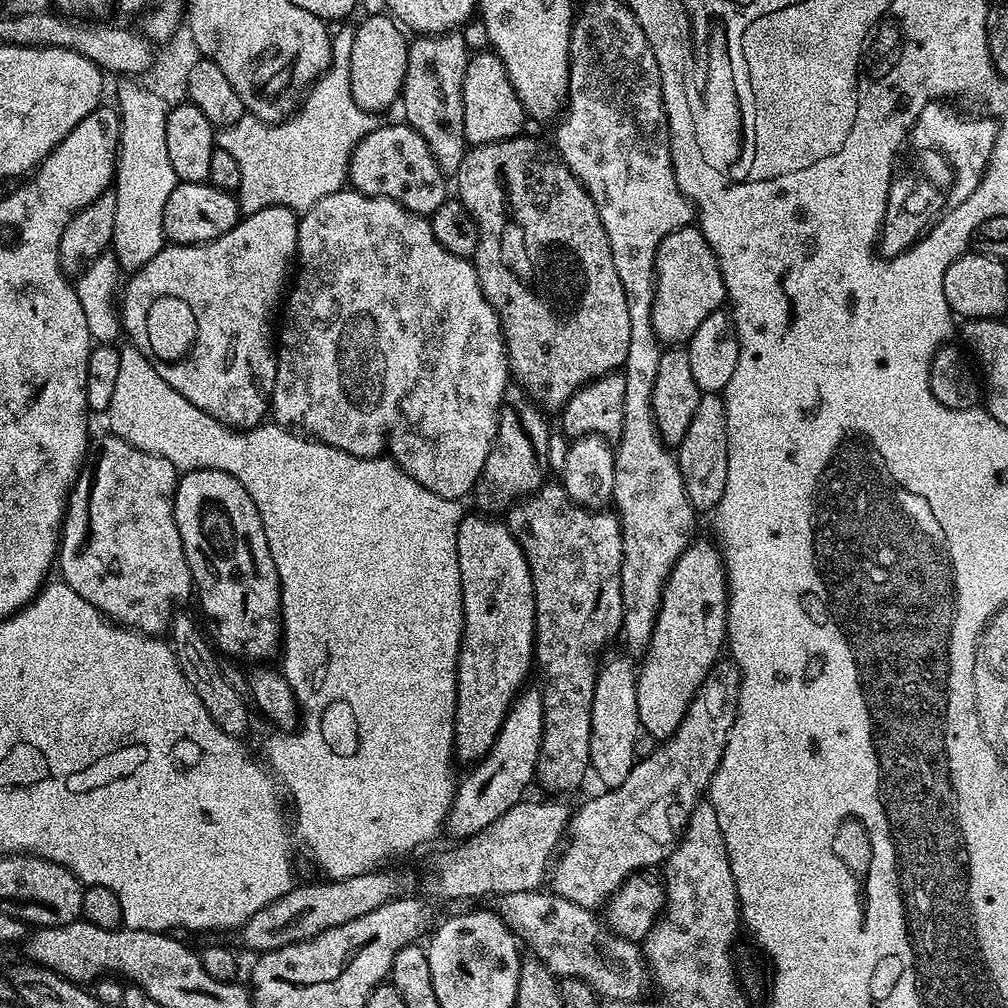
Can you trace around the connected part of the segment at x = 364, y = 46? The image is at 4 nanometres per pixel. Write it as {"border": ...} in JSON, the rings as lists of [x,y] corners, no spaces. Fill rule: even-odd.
{"border":[[[373,13],[367,15],[361,25],[358,24],[355,29],[354,46],[351,47],[350,62],[350,82],[351,94],[354,102],[358,103],[367,112],[380,114],[380,111],[392,105],[395,100],[401,97],[406,66],[408,65],[408,40],[405,39],[403,29],[399,23],[391,16],[385,13]]]}

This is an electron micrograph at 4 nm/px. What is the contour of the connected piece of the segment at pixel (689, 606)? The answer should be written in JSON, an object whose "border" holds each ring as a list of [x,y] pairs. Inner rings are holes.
{"border":[[[693,539],[676,559],[664,587],[648,650],[642,657],[644,665],[638,668],[636,697],[640,727],[656,742],[676,733],[706,674],[710,674],[726,648],[728,578],[724,575],[724,557],[719,547],[708,540]]]}

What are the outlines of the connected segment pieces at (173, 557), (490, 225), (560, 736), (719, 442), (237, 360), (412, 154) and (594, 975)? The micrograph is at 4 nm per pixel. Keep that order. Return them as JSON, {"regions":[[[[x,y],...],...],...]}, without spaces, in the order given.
{"regions":[[[[105,434],[89,447],[80,477],[72,485],[58,553],[58,572],[60,568],[63,583],[68,584],[74,594],[82,594],[90,606],[121,628],[157,638],[171,629],[172,617],[179,609],[176,607],[194,596],[190,566],[174,518],[177,479],[178,470],[166,462],[166,458],[143,452],[117,436]]],[[[521,134],[502,142],[469,147],[462,158],[462,166],[458,166],[456,171],[454,192],[465,210],[471,212],[472,220],[478,226],[480,241],[474,257],[476,273],[482,286],[482,294],[492,303],[493,310],[500,316],[511,379],[523,388],[541,409],[560,410],[583,384],[597,380],[600,376],[607,376],[609,372],[623,369],[626,350],[630,350],[630,310],[626,310],[626,294],[622,291],[622,282],[618,282],[618,270],[614,270],[610,242],[606,238],[606,230],[598,218],[598,210],[590,194],[549,145],[548,149],[542,141],[528,135]]],[[[545,486],[533,492],[531,496],[515,503],[506,513],[506,523],[522,554],[528,563],[528,569],[532,575],[534,586],[534,598],[536,599],[536,647],[534,649],[534,664],[540,668],[540,681],[538,687],[542,694],[542,706],[544,707],[544,733],[542,734],[542,750],[538,754],[536,763],[535,783],[541,784],[548,794],[564,794],[560,792],[572,792],[584,780],[584,775],[589,775],[590,765],[590,722],[592,721],[592,703],[594,702],[594,686],[596,685],[596,673],[600,670],[602,655],[600,651],[604,648],[607,640],[612,640],[621,635],[624,627],[624,611],[622,610],[622,530],[620,529],[620,517],[612,510],[593,510],[590,508],[579,508],[566,494],[563,486]]],[[[701,395],[698,410],[690,418],[690,430],[682,438],[675,453],[680,466],[682,482],[697,513],[711,513],[726,494],[726,466],[728,465],[728,439],[726,438],[726,406],[723,395]]],[[[263,208],[255,212],[253,216],[244,216],[229,232],[222,234],[208,244],[169,243],[154,258],[150,258],[150,262],[146,262],[146,266],[142,266],[138,271],[131,273],[123,285],[122,295],[118,300],[118,311],[123,335],[132,339],[129,340],[131,347],[137,348],[143,356],[151,358],[160,377],[171,388],[178,390],[178,394],[182,394],[182,398],[186,398],[194,406],[198,406],[198,410],[210,414],[215,420],[225,424],[227,428],[237,430],[255,428],[257,424],[265,423],[266,417],[269,415],[274,378],[276,377],[276,349],[278,344],[274,324],[272,328],[272,319],[275,316],[277,319],[278,309],[281,307],[282,297],[285,295],[286,285],[289,283],[290,273],[294,268],[297,223],[297,213],[290,208]]],[[[399,123],[388,124],[385,128],[377,126],[356,143],[348,163],[347,183],[364,196],[390,198],[401,204],[408,212],[428,218],[434,210],[438,210],[438,206],[442,206],[444,200],[449,199],[450,184],[444,173],[440,171],[438,162],[434,162],[434,154],[430,154],[430,146],[426,146],[424,139],[408,123]]],[[[551,890],[511,892],[499,897],[495,904],[494,908],[500,921],[511,930],[512,935],[525,949],[528,947],[532,951],[529,953],[535,959],[541,960],[552,971],[553,976],[576,978],[586,982],[601,997],[608,1000],[638,1000],[645,995],[644,987],[650,984],[650,973],[648,965],[644,963],[641,945],[635,940],[627,940],[611,932],[593,909],[578,906]]]]}

